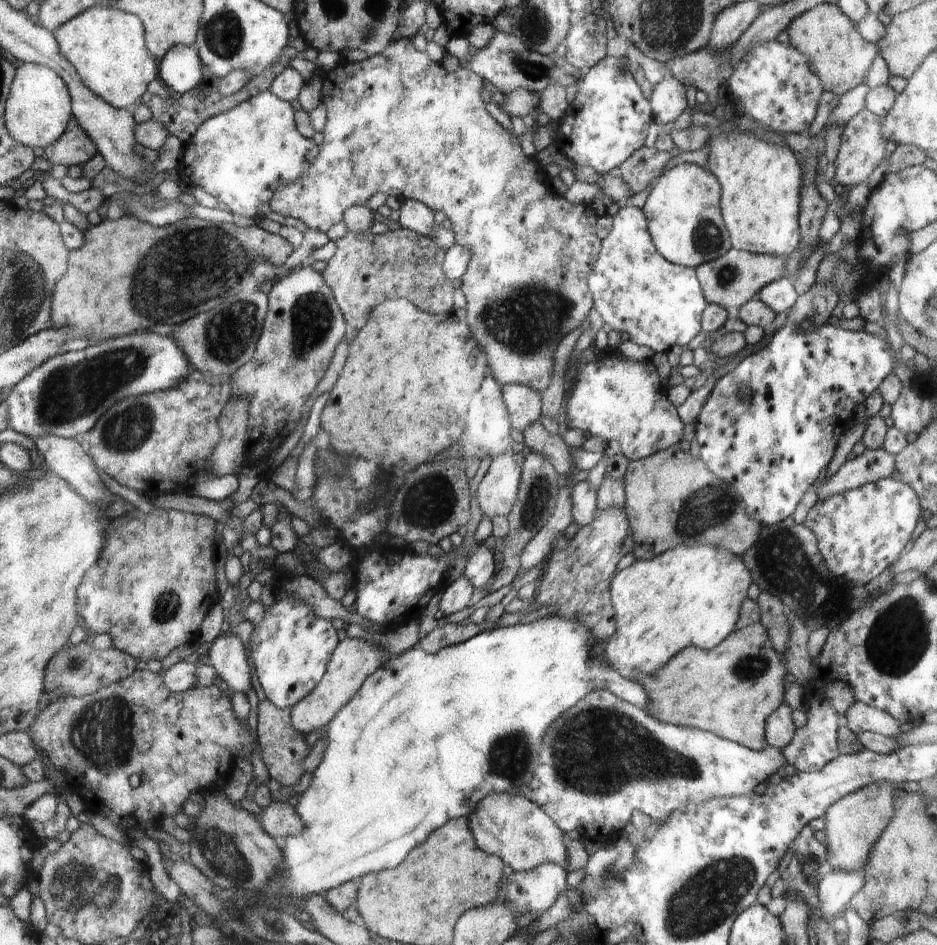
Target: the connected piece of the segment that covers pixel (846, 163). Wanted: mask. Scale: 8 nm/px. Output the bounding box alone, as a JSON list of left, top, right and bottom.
[830,108,890,188]

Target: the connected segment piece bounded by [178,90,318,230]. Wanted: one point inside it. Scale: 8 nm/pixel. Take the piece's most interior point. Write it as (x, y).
(242, 157)

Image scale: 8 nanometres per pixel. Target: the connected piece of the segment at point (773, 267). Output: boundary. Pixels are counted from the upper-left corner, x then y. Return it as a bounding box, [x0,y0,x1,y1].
[695,248,787,312]

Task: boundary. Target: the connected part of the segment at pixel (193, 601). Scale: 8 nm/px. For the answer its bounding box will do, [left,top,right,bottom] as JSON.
[80,509,224,661]

